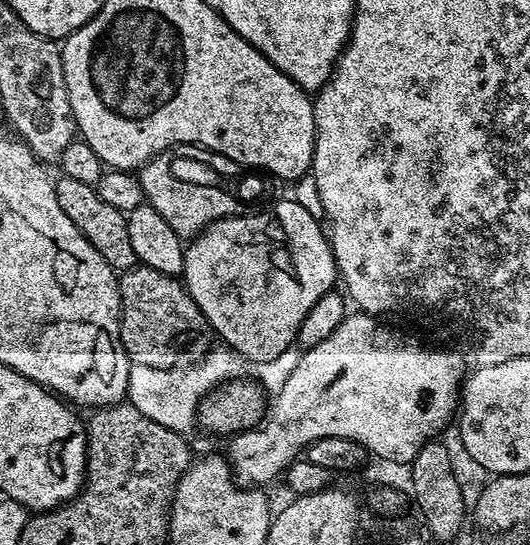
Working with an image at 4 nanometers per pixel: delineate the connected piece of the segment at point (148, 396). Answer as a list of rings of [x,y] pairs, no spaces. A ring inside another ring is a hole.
[[[222,345],[211,348],[207,355],[193,363],[179,367],[158,368],[141,363],[131,364],[128,370],[126,399],[132,407],[158,424],[183,427],[182,425],[193,422],[195,409],[202,398],[220,384],[237,378],[241,374],[242,365],[244,363],[241,356],[232,348]]]

